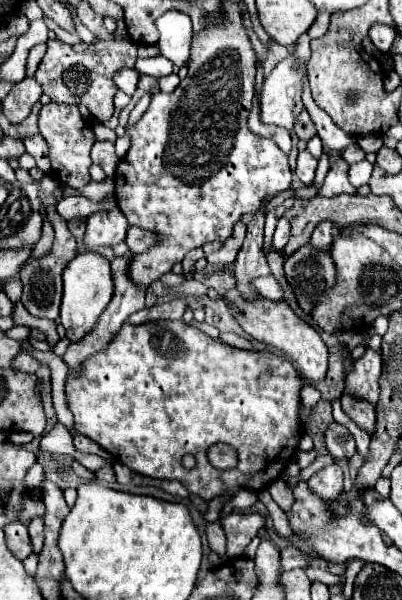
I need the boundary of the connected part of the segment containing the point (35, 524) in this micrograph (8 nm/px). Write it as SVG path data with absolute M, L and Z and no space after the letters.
M35 517L35 519L31 519L29 521L29 525L27 525L27 529L29 529L29 535L31 535L31 543L33 543L33 547L35 547L35 553L39 553L41 551L41 547L43 547L43 517Z

